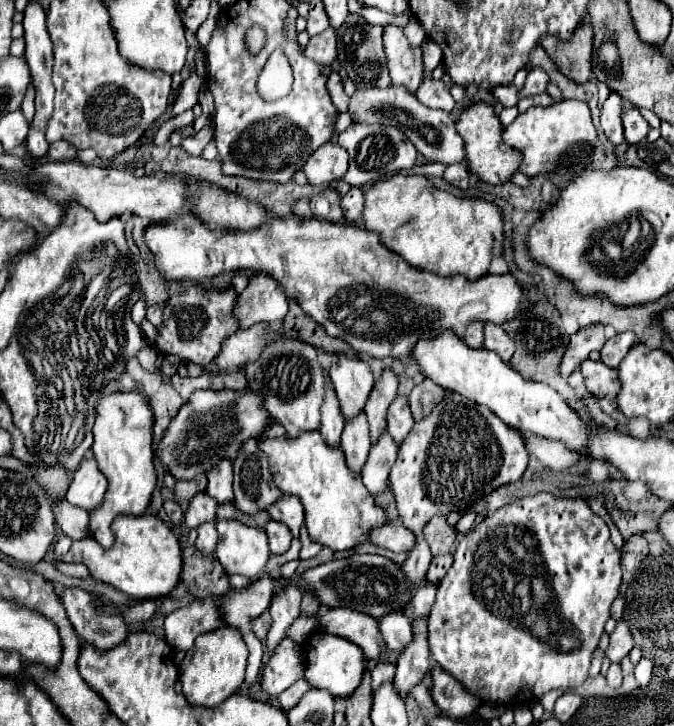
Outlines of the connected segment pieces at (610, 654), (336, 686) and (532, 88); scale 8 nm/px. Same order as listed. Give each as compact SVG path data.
M618 620L616 624L616 630L610 634L610 644L608 644L608 650L606 650L606 658L614 664L614 662L620 662L624 656L628 656L628 652L632 650L634 642L630 638L630 630L626 626L624 620Z
M314 632L304 644L304 648L306 648L306 674L304 676L312 688L328 690L334 698L348 698L358 688L366 672L366 658L364 658L364 652L358 646L354 646L354 642L346 638L338 638L328 632Z
M532 68L528 72L526 86L520 90L520 96L536 96L536 94L542 94L546 90L548 82L550 82L550 78L548 78L548 74L542 68Z

